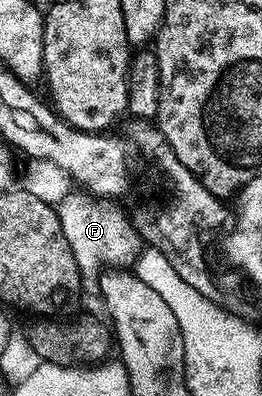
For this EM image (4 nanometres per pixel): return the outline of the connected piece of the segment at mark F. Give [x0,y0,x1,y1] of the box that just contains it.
[56,190,146,299]

